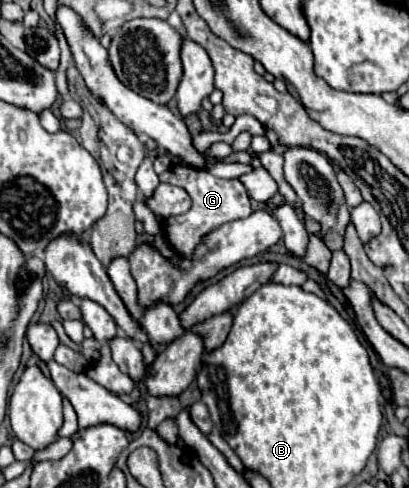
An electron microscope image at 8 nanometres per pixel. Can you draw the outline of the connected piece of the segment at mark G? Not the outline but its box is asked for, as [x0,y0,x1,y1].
[160,164,248,256]

